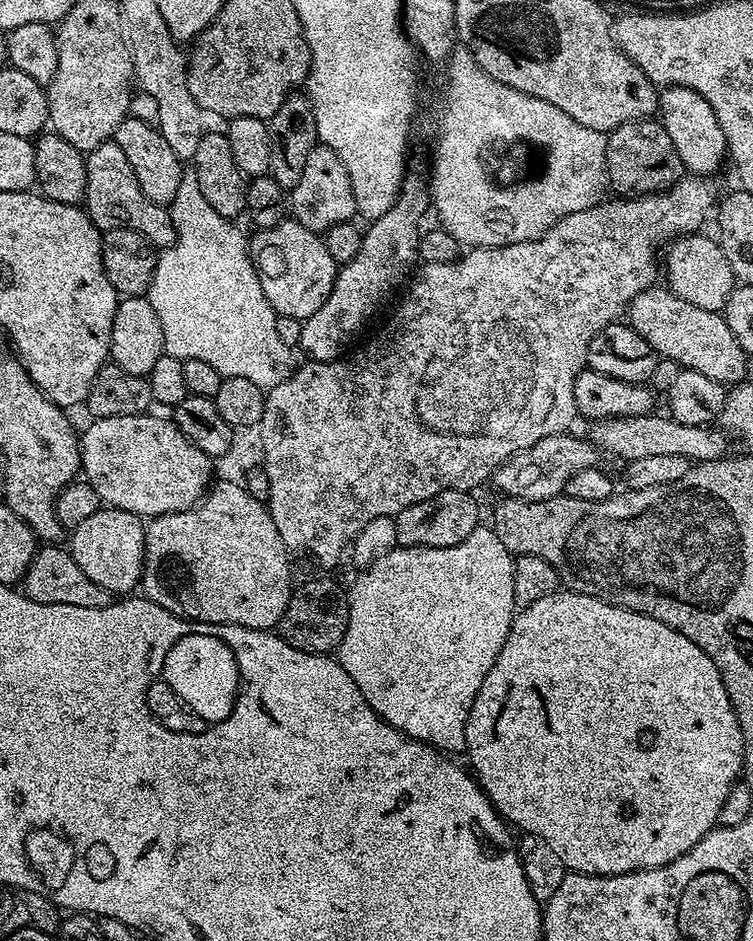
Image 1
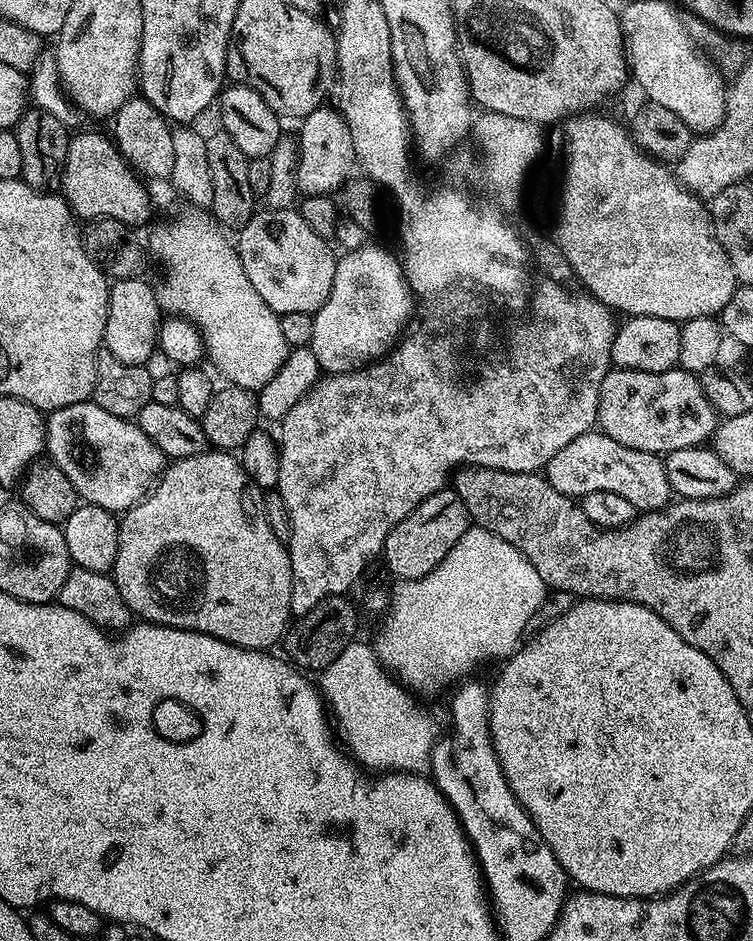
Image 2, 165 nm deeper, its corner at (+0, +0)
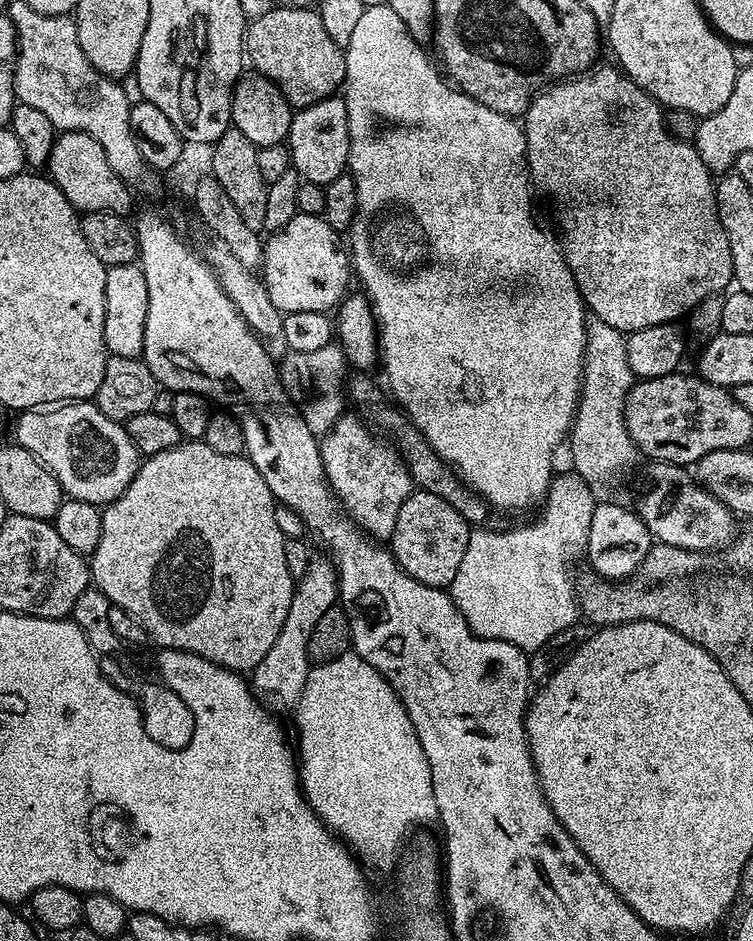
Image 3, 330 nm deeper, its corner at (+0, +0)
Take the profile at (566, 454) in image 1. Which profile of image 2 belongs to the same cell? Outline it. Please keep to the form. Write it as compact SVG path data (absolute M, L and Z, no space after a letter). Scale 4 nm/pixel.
M599 430L574 438L570 446L562 446L546 465L546 479L554 490L573 498L594 494L594 490L610 490L610 494L626 498L640 514L663 508L670 500L664 461L657 453L622 446L622 442L614 442L614 438Z

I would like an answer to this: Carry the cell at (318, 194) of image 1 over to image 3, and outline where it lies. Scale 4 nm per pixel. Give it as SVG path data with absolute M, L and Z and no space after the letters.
M339 95L329 96L327 100L299 109L293 115L286 147L291 167L299 174L301 181L323 186L334 182L334 178L345 175L348 167L348 115L343 99Z

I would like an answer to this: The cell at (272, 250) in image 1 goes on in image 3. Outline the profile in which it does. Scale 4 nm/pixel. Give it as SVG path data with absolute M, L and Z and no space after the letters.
M298 214L294 218L290 218L290 222L286 222L286 226L282 226L264 240L262 281L265 292L269 294L274 306L282 313L294 310L318 310L331 313L349 291L348 276L350 280L350 256L342 243L341 233L335 232L324 221L323 216Z

